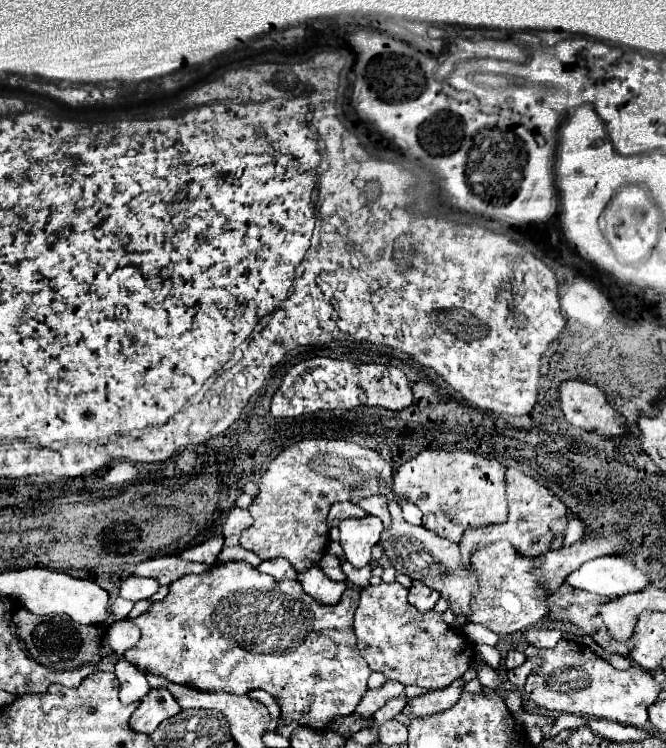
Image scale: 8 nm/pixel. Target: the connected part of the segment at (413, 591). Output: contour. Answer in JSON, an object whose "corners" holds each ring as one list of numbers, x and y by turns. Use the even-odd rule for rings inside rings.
{"corners":[[414,582,408,594,408,602,416,606,418,610,430,610,438,602,440,594,436,590,430,590,424,582]]}

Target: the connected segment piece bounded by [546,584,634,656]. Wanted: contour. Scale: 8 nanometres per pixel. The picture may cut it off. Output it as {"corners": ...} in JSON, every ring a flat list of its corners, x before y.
{"corners":[[568,584,561,585,558,590,550,592,546,596,546,602,548,602,548,612,546,612,546,620,550,622,562,622,562,624,572,624,576,626,578,630,582,630,584,634,592,636,604,650,612,650,614,654,622,654,622,656,630,656,632,648,634,648,634,640,628,640,628,642,618,642,616,638,612,638,606,630,606,624,604,620,600,618,598,614,598,606,600,604,606,604,606,602,612,602,616,598,604,598,604,596,598,596,598,594,590,594,590,592,582,592,582,590,576,590]]}

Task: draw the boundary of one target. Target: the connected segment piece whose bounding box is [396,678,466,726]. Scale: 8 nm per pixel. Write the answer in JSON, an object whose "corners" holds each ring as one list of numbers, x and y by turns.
{"corners":[[458,678,454,684,446,686,444,690,426,692,426,694,422,694,422,696,414,698,414,700,408,700,408,704,412,706,412,712,410,712,408,716,398,714,396,720,400,720,402,724,408,726,410,720,416,718,416,716,430,716,430,714,434,714,434,712,440,712,440,710,450,708,452,704,458,702,458,698,460,698,460,694,462,694,462,690,464,690,464,684,466,684,466,682,464,682,462,678]]}

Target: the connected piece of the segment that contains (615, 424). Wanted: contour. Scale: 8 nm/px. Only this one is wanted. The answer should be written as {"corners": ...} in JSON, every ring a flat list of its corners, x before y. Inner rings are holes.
{"corners":[[570,380,560,386,560,396,564,418,570,424,606,436,624,436,628,432,624,416,608,404,606,392,598,386]]}

